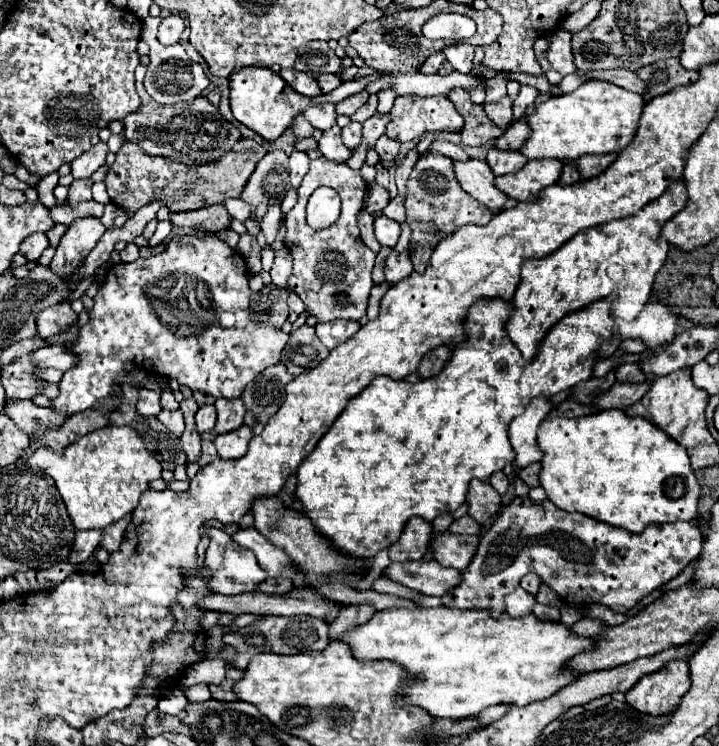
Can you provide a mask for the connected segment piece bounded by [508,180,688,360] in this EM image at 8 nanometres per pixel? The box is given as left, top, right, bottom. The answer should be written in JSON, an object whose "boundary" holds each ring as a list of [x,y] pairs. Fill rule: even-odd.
{"boundary":[[[676,180],[660,198],[652,200],[636,214],[586,228],[550,256],[526,260],[522,264],[522,280],[512,298],[514,314],[508,320],[508,336],[522,356],[530,360],[538,342],[562,316],[610,296],[616,288],[620,294],[626,294],[626,308],[620,308],[620,316],[630,312],[630,320],[634,320],[650,298],[654,276],[662,268],[670,248],[668,240],[662,236],[662,226],[686,204],[686,182]]]}

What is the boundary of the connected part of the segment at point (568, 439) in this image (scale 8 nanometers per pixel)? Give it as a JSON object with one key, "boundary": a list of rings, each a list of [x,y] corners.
{"boundary":[[[602,410],[582,418],[550,418],[538,430],[538,444],[544,452],[540,484],[548,492],[548,500],[566,512],[576,510],[636,534],[654,522],[692,522],[698,518],[700,484],[686,448],[642,416],[632,418],[622,410]]]}

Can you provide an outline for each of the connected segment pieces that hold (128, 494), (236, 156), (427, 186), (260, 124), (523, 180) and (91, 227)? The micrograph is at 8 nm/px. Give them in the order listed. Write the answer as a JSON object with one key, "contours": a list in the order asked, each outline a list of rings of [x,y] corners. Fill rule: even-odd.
{"contours":[[[[104,426],[82,436],[62,452],[54,452],[50,446],[40,446],[26,458],[26,464],[42,468],[48,476],[54,478],[76,530],[102,530],[118,522],[138,506],[140,496],[150,490],[150,482],[162,474],[162,464],[146,450],[142,438],[130,426]]],[[[244,138],[238,148],[230,150],[226,156],[222,156],[222,160],[216,160],[214,164],[186,166],[162,156],[148,156],[136,144],[124,142],[116,152],[116,160],[110,166],[104,184],[108,188],[110,200],[132,214],[152,200],[166,200],[172,210],[180,210],[182,206],[184,210],[196,210],[202,206],[222,204],[230,196],[238,198],[246,180],[254,172],[256,164],[264,158],[264,154],[266,148],[262,144]]],[[[424,152],[416,162],[410,178],[408,178],[408,194],[406,194],[406,224],[412,228],[410,238],[410,256],[416,272],[424,272],[428,266],[428,258],[436,244],[456,232],[460,226],[468,222],[488,222],[492,218],[490,210],[478,200],[470,198],[458,184],[454,176],[454,164],[448,156],[440,152]]],[[[246,66],[240,72],[234,72],[234,76],[230,76],[230,108],[232,108],[234,118],[240,124],[248,126],[256,134],[260,134],[264,140],[276,140],[292,124],[292,120],[298,114],[302,114],[310,104],[322,104],[322,102],[338,104],[346,96],[352,96],[356,92],[360,92],[366,84],[370,84],[370,80],[374,80],[374,76],[380,76],[380,74],[354,78],[350,82],[342,82],[330,94],[320,94],[320,96],[308,98],[308,96],[302,96],[302,94],[294,92],[294,88],[290,88],[286,82],[282,82],[282,78],[276,72],[272,72],[270,68]]],[[[528,160],[528,164],[522,170],[498,176],[494,184],[510,198],[528,202],[538,198],[538,194],[546,186],[558,182],[562,174],[562,166],[564,164],[558,160]]],[[[86,216],[86,218],[78,218],[74,220],[66,234],[62,236],[56,254],[50,262],[50,268],[54,268],[54,272],[58,272],[58,276],[72,276],[78,268],[78,264],[82,264],[82,260],[88,256],[90,248],[94,248],[94,244],[102,238],[102,234],[106,232],[104,224],[100,222],[100,218],[94,216]]]]}

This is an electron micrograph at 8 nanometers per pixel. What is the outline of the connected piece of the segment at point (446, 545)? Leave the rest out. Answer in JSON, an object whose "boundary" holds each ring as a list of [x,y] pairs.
{"boundary":[[[438,534],[432,540],[434,546],[434,560],[446,568],[456,568],[456,570],[466,570],[478,550],[480,536],[466,536],[466,534]]]}

